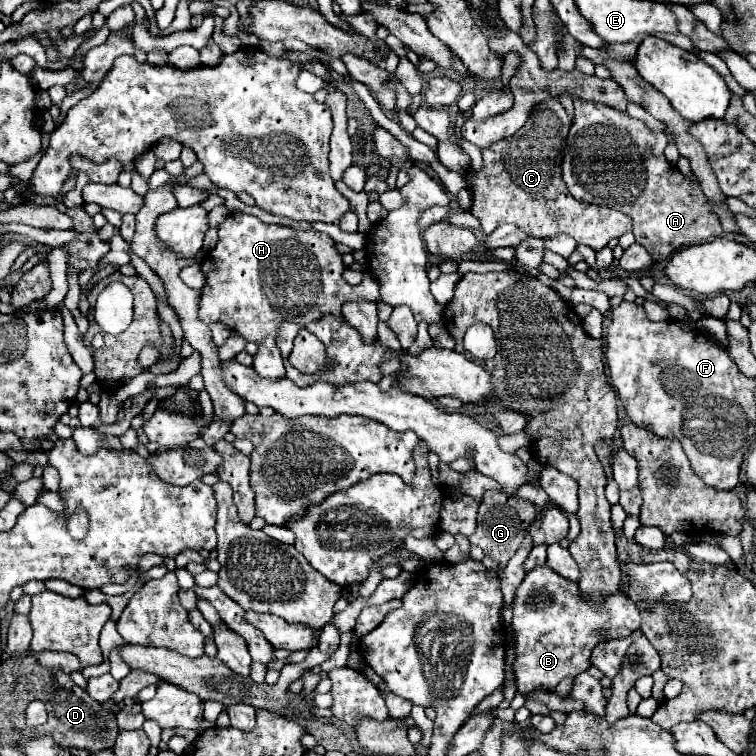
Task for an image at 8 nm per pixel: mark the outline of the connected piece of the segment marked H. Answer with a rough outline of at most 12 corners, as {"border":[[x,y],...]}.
{"border":[[222,222],[202,262],[198,316],[256,342],[254,370],[286,376],[282,322],[344,320],[376,302],[342,278],[328,234]]}

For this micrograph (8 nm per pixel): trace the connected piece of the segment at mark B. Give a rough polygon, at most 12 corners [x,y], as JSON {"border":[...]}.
{"border":[[536,566],[516,590],[518,692],[588,670],[604,640],[640,628],[624,592],[586,604]]}

